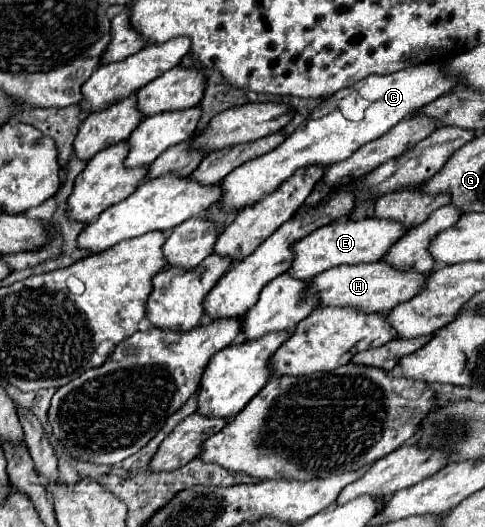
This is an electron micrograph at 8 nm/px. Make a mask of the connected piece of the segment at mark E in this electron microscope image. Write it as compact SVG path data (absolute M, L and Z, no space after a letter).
M362 218L358 222L332 222L328 226L322 226L314 230L314 234L308 234L306 238L294 242L290 246L294 260L290 268L286 270L288 276L298 280L310 280L314 274L320 274L324 270L342 266L342 264L362 264L362 262L378 262L386 248L390 248L398 238L402 238L402 230L394 226L392 222L378 222L376 218Z

